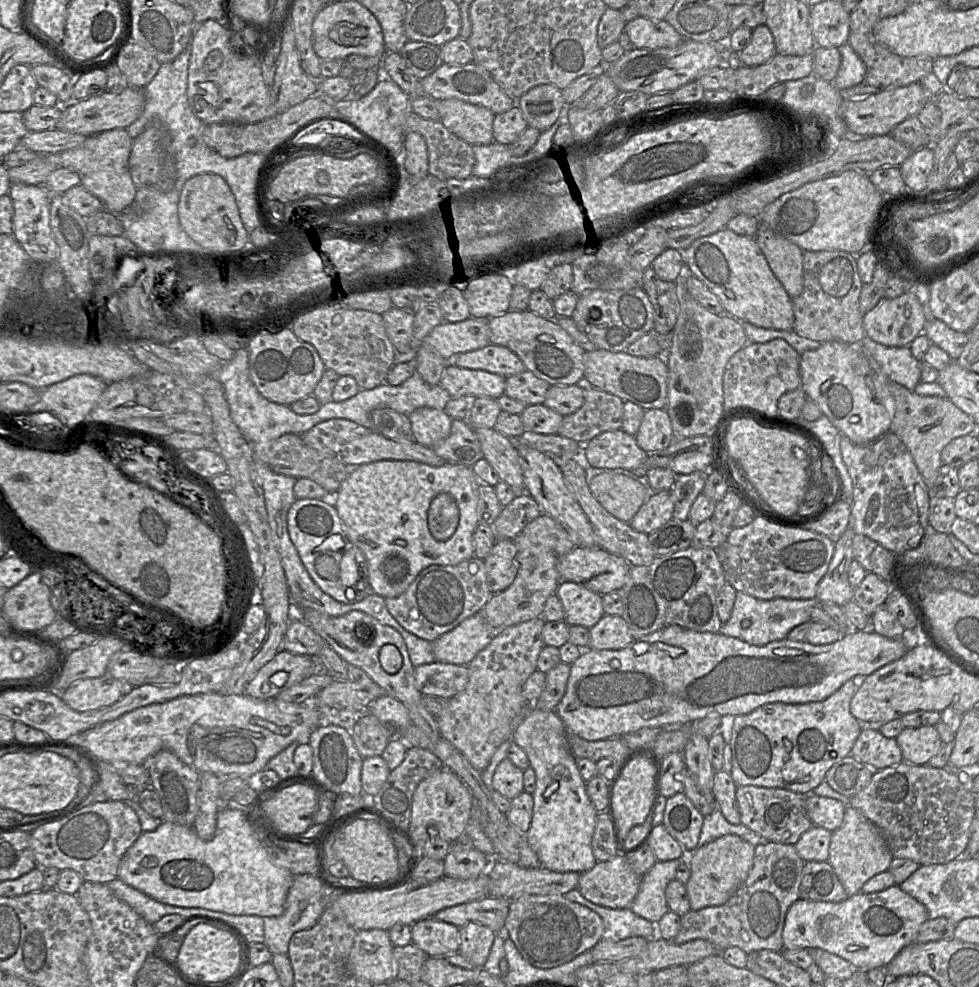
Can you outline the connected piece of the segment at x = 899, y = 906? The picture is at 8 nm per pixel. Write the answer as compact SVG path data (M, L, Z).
M898 885L870 894L857 894L841 902L799 899L787 914L782 933L783 947L788 950L820 948L848 961L855 970L884 968L902 948L914 942L920 926L928 920L927 909L919 901L901 891Z

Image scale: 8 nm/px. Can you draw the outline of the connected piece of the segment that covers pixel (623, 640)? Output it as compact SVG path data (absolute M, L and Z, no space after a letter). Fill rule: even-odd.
M606 615L589 628L589 648L596 650L619 650L635 639L622 616Z

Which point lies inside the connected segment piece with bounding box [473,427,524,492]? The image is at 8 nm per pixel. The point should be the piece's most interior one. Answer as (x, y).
(500, 451)

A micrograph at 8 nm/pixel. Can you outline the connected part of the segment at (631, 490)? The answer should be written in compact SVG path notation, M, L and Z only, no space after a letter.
M624 469L590 470L589 488L601 506L629 523L651 491L645 481Z

